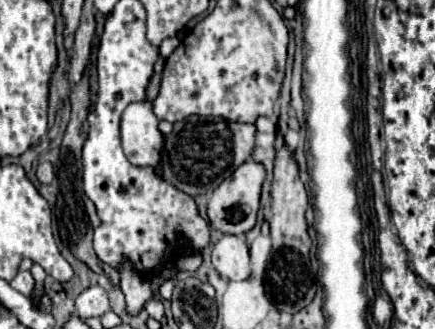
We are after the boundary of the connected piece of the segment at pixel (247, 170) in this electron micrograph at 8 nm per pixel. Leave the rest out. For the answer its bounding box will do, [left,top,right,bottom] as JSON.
[207,161,265,235]

